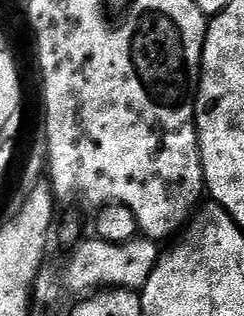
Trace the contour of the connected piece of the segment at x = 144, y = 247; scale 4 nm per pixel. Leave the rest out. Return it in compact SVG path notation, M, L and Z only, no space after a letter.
M95 238L85 239L71 249L72 257L64 268L64 284L75 298L84 298L100 290L140 290L150 278L162 252L157 241L147 238L127 240L125 244L111 244Z

